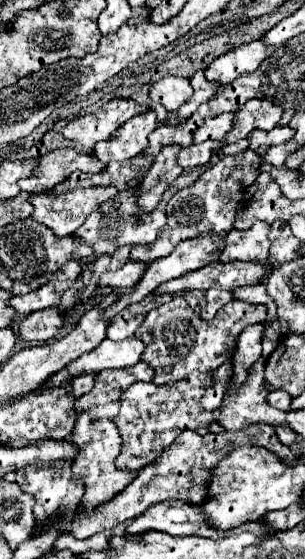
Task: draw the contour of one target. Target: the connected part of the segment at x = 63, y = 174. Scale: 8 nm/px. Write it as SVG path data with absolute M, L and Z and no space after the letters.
M55 149L39 159L39 165L35 167L33 175L29 179L21 181L21 191L49 191L57 183L69 177L73 171L83 173L99 173L105 165L95 159L95 155L77 153L75 149Z

